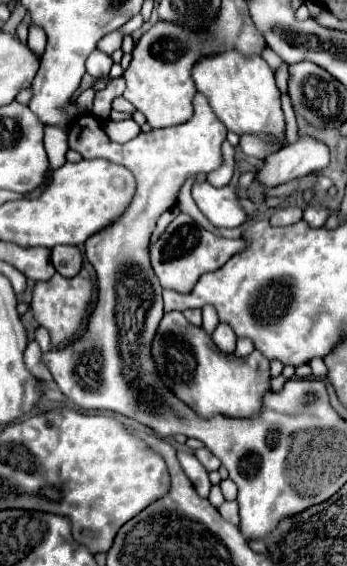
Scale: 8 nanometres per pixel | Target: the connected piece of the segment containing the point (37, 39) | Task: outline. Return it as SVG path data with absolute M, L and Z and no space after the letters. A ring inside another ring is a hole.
M31 23L31 25L29 25L29 47L39 55L39 53L45 51L45 43L47 43L45 31L43 31L39 25Z

